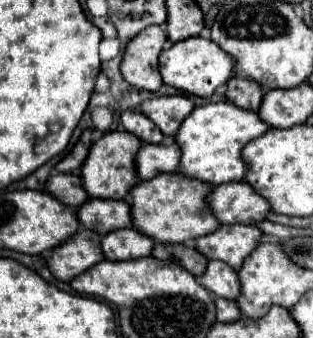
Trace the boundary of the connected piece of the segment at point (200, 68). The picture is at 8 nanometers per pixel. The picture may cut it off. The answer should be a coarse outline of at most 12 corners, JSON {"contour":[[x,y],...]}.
{"contour":[[191,37],[161,51],[165,85],[209,97],[235,75],[215,41]]}

